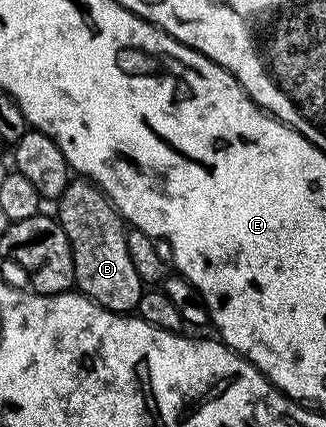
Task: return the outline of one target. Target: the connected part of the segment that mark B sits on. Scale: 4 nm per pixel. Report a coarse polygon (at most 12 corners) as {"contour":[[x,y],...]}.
{"contour":[[75,177],[57,201],[75,287],[110,311],[145,290],[128,228],[99,186]]}

